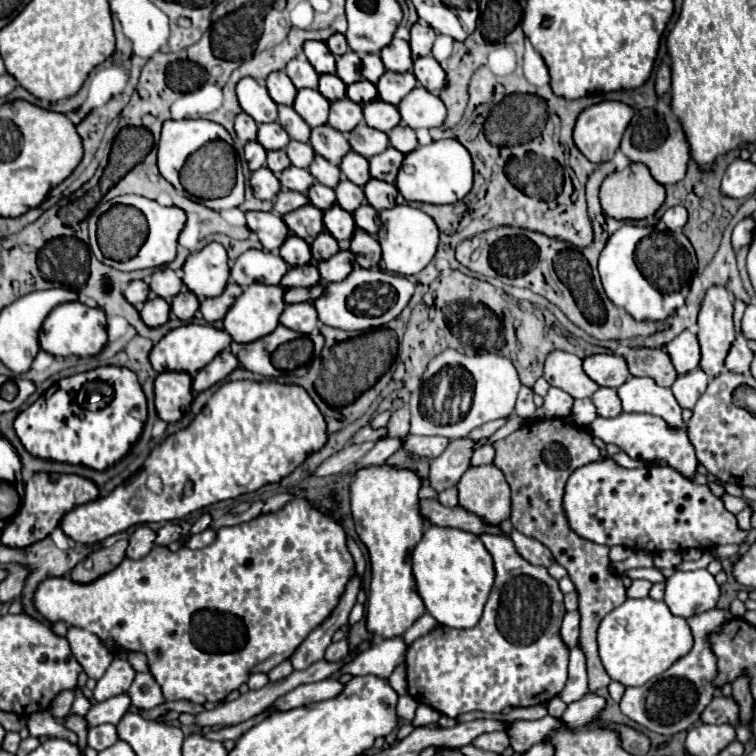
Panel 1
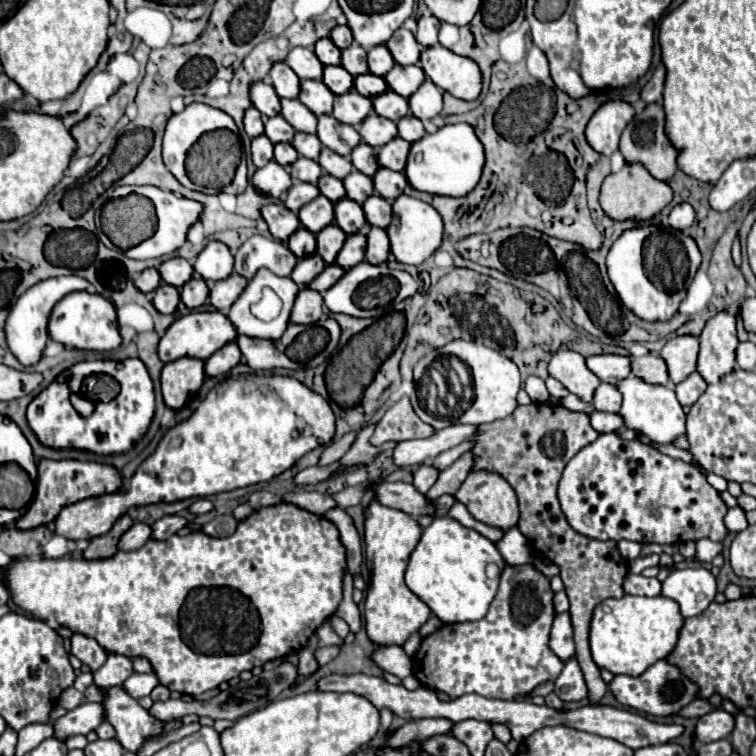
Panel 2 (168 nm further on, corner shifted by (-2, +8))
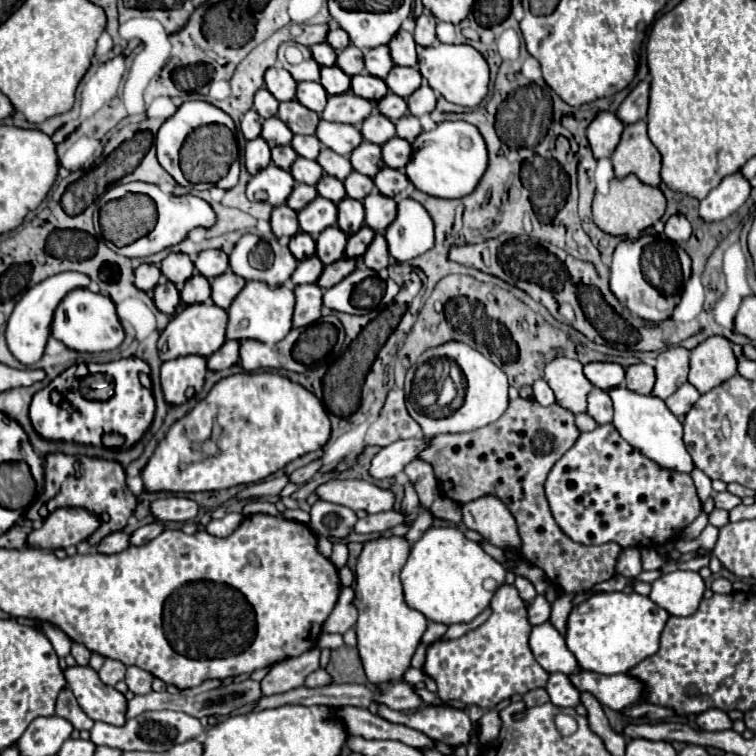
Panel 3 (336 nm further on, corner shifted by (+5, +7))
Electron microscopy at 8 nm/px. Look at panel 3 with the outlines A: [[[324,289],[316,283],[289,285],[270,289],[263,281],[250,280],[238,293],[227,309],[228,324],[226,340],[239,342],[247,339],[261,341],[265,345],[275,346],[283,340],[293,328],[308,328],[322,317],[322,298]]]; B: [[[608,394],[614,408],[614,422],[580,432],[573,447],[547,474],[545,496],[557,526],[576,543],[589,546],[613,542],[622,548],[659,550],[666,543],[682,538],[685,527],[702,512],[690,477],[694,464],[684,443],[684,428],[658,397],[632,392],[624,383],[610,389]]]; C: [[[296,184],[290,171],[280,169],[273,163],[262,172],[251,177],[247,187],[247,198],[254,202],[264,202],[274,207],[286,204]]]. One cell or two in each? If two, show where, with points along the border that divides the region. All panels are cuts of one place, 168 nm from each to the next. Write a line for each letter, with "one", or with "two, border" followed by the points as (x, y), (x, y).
A: two, border (292, 285), (295, 298), (291, 317), (293, 327)
B: two, border (613, 423), (616, 431), (648, 459), (662, 468), (686, 473), (689, 476)
C: one

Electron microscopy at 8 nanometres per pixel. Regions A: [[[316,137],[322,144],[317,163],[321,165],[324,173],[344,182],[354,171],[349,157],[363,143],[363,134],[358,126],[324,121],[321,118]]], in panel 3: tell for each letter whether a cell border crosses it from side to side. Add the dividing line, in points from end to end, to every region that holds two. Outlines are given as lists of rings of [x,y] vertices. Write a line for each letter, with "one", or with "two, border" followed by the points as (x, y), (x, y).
A: two, border (322, 146), (325, 145), (348, 157)

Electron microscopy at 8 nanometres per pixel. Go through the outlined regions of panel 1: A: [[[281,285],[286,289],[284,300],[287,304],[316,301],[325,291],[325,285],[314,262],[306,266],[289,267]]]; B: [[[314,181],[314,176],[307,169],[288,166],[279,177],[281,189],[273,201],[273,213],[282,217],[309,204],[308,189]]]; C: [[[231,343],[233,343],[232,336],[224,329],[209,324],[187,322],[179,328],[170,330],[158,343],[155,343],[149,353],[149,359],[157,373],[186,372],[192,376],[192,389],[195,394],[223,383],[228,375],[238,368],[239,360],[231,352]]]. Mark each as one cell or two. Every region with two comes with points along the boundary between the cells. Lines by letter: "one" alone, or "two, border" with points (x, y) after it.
A: two, border (321, 282), (309, 287), (289, 287), (286, 289)
B: two, border (281, 187), (287, 187), (306, 195)
C: two, border (229, 348), (223, 349), (192, 376)

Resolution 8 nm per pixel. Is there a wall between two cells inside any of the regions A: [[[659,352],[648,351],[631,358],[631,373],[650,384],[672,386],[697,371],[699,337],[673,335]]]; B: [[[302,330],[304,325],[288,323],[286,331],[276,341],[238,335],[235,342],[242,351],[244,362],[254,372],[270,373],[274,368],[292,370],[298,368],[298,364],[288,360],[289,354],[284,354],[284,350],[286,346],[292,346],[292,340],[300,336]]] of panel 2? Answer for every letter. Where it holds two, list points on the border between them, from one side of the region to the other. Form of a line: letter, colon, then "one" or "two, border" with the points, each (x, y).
A: two, border (658, 352), (666, 364), (667, 374), (672, 384)
B: one

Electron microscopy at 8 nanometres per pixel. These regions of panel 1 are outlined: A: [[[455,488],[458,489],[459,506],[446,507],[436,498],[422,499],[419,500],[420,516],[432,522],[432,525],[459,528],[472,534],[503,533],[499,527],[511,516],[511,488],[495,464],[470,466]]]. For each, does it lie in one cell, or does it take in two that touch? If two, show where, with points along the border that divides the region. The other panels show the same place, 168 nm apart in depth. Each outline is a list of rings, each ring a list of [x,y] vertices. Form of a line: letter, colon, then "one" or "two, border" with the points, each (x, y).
A: two, border (459, 506), (475, 513), (486, 524), (498, 527)

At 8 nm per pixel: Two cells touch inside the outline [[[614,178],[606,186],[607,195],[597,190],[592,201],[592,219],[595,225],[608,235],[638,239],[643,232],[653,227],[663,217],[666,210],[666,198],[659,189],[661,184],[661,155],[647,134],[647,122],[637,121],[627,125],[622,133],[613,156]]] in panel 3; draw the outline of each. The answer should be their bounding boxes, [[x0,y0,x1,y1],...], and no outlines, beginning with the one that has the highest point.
[[613,122,661,186],[592,175,666,239]]

